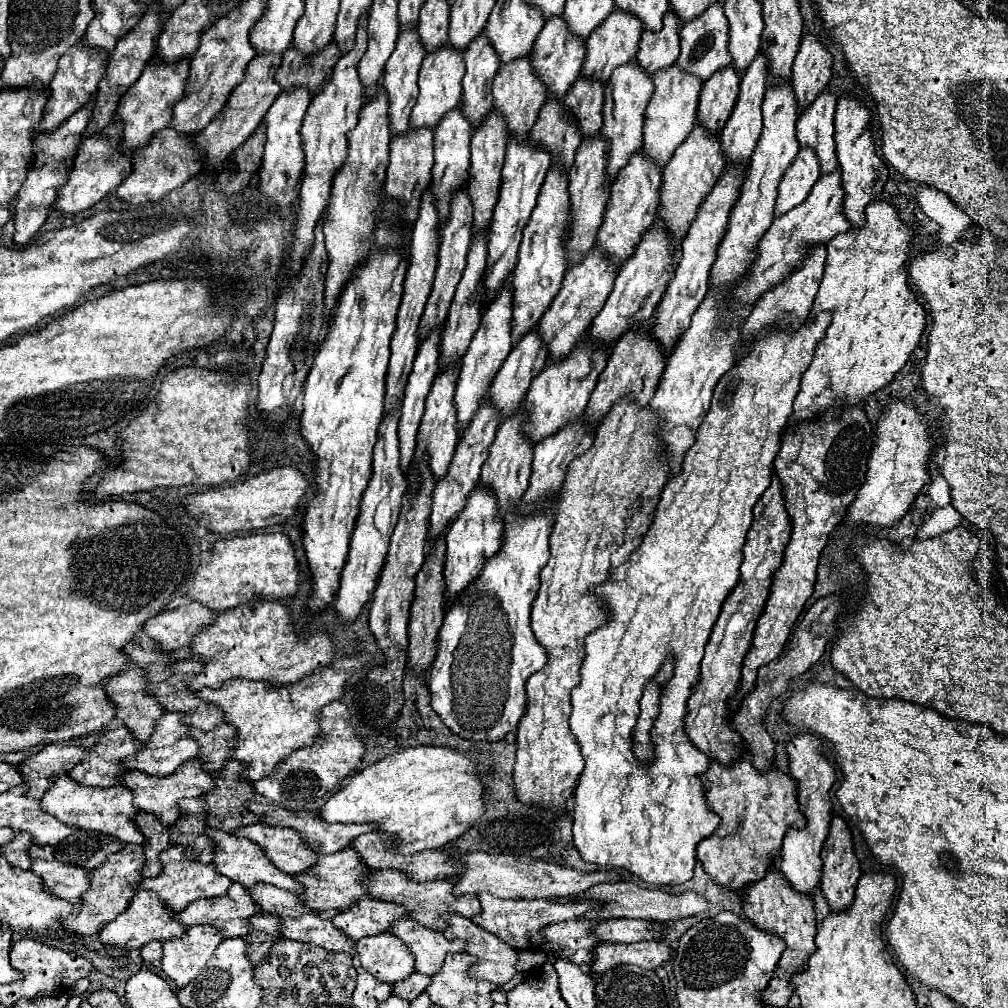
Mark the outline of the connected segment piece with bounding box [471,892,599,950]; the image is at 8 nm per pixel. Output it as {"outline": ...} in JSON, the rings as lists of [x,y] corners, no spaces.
{"outline":[[[479,892],[477,894],[479,902],[481,902],[481,914],[473,916],[471,920],[475,924],[479,924],[483,930],[487,930],[489,934],[497,936],[499,940],[503,940],[505,944],[509,944],[515,950],[537,950],[543,946],[543,936],[541,936],[541,928],[551,924],[551,922],[561,922],[561,920],[571,920],[571,918],[579,918],[585,912],[589,912],[591,908],[597,908],[599,904],[595,900],[585,900],[585,902],[571,902],[571,900],[529,900],[529,898],[517,898],[517,900],[509,900],[509,898],[497,898],[493,894],[485,894]]]}

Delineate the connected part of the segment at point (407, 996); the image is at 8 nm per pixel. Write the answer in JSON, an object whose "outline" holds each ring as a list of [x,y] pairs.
{"outline":[[[413,972],[409,978],[393,984],[393,994],[401,996],[403,1000],[415,1000],[427,984],[429,984],[429,976]]]}

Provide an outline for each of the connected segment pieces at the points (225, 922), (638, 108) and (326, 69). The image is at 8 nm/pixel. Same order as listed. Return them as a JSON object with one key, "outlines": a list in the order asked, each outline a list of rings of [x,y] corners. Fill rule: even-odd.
{"outlines":[[[[233,882],[225,896],[195,900],[183,912],[175,914],[175,920],[185,928],[209,924],[221,928],[223,938],[243,938],[249,930],[249,918],[257,912],[261,908],[253,902],[245,886]]],[[[631,60],[621,68],[615,68],[611,80],[607,82],[605,88],[607,104],[603,106],[603,128],[599,136],[607,136],[609,140],[609,168],[605,168],[605,172],[609,172],[609,176],[613,178],[617,178],[617,172],[629,162],[629,156],[633,156],[633,152],[637,152],[637,148],[643,146],[643,120],[651,94],[653,94],[651,76],[645,74],[645,70],[641,70],[635,60]],[[609,92],[613,100],[611,104],[609,104]]],[[[331,42],[325,50],[315,54],[313,58],[301,56],[293,46],[289,52],[283,54],[281,66],[275,74],[275,82],[281,86],[281,90],[295,90],[295,88],[307,88],[311,96],[321,92],[323,82],[329,80],[333,72],[333,64],[341,58],[335,42]]]]}

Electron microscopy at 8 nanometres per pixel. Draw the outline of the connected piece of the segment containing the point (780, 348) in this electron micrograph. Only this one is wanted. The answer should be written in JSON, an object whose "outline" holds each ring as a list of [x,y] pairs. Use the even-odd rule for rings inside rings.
{"outline":[[[819,312],[811,324],[803,322],[803,326],[799,326],[799,330],[793,332],[793,334],[787,334],[787,332],[775,330],[775,328],[765,330],[765,332],[759,334],[757,342],[751,344],[749,356],[743,358],[737,366],[733,366],[725,376],[721,376],[721,380],[719,380],[719,384],[715,388],[713,400],[711,400],[709,414],[705,416],[703,424],[697,430],[697,442],[685,454],[683,472],[679,476],[673,476],[667,482],[667,486],[663,488],[661,498],[659,498],[659,504],[657,504],[657,510],[655,510],[653,524],[647,530],[647,534],[643,536],[641,546],[631,554],[629,562],[625,562],[621,568],[615,568],[613,570],[613,574],[609,576],[609,582],[607,584],[597,586],[597,596],[601,596],[603,602],[607,604],[607,608],[611,612],[611,620],[609,620],[609,624],[605,624],[603,628],[591,632],[585,638],[585,654],[587,656],[585,656],[583,666],[581,666],[581,684],[571,692],[573,714],[571,714],[571,720],[569,720],[571,732],[573,732],[573,736],[575,736],[575,740],[577,740],[579,748],[581,748],[581,756],[583,756],[583,762],[585,762],[585,770],[583,770],[583,774],[579,778],[579,786],[577,786],[577,792],[575,792],[575,804],[577,806],[573,810],[573,844],[575,844],[577,852],[583,856],[585,862],[593,862],[597,866],[623,868],[623,870],[639,876],[647,884],[671,884],[671,886],[673,884],[685,884],[687,880],[693,878],[693,868],[697,864],[695,846],[699,844],[699,840],[711,836],[717,830],[717,826],[719,826],[719,816],[715,816],[707,808],[707,802],[705,802],[705,796],[703,796],[703,784],[701,784],[701,778],[699,778],[699,774],[709,768],[709,760],[707,760],[705,754],[701,754],[689,742],[689,738],[683,732],[683,726],[685,726],[683,720],[685,720],[685,714],[687,714],[687,700],[689,700],[689,694],[691,694],[693,686],[697,684],[699,664],[701,664],[701,658],[703,658],[703,648],[705,648],[705,644],[709,640],[709,634],[711,634],[711,628],[713,628],[713,624],[715,624],[715,620],[717,620],[717,616],[721,612],[723,600],[729,596],[729,592],[739,582],[739,566],[743,562],[741,548],[745,544],[745,536],[747,536],[747,530],[749,530],[751,520],[753,520],[753,506],[757,504],[757,500],[761,498],[761,494],[765,492],[765,488],[769,488],[769,484],[771,484],[773,460],[775,460],[775,456],[777,456],[777,452],[781,448],[781,436],[785,432],[783,426],[787,424],[787,418],[793,412],[793,400],[795,400],[795,396],[801,390],[801,376],[803,376],[805,368],[809,368],[817,344],[825,338],[825,330],[827,330],[829,322],[831,322],[831,316],[827,312]],[[667,656],[673,656],[675,658],[675,676],[663,688],[661,712],[659,712],[659,718],[655,720],[655,726],[651,730],[651,738],[655,742],[655,760],[649,762],[649,764],[641,764],[635,758],[635,754],[633,754],[631,730],[635,728],[637,718],[639,718],[639,700],[643,696],[643,688],[659,672],[659,668],[661,668],[661,664],[665,662]]]}

